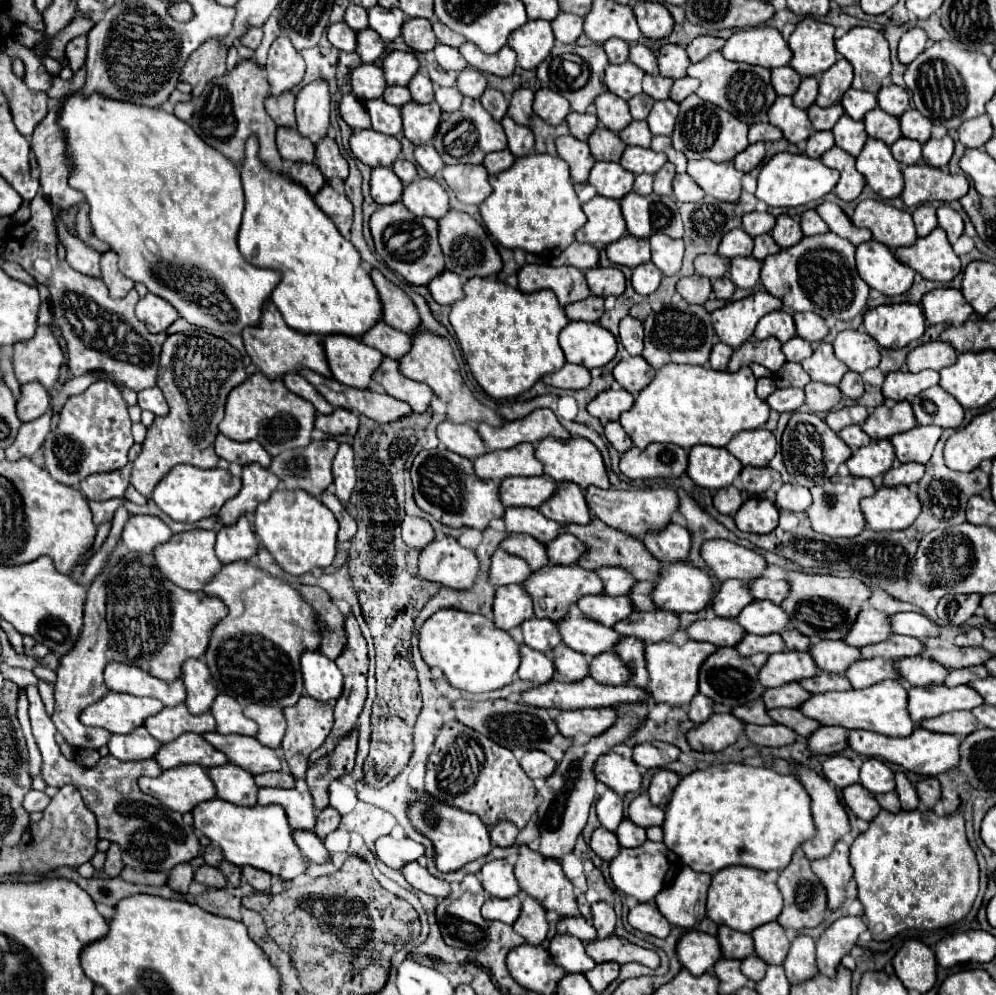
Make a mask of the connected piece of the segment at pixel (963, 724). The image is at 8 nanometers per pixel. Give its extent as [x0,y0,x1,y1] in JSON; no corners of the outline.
[920,711,978,737]

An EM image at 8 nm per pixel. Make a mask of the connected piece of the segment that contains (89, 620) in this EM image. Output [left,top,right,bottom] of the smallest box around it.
[52,561,116,749]

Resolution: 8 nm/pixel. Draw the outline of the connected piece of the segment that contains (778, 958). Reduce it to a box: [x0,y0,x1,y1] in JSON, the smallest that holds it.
[750,921,790,965]

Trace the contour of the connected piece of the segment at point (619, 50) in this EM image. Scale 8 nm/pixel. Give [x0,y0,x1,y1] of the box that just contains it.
[602,37,630,63]

